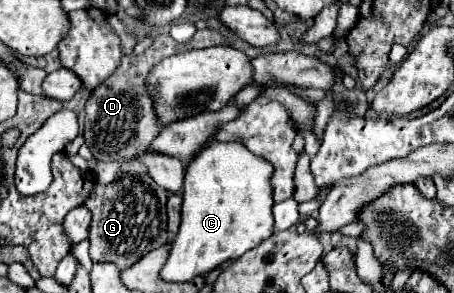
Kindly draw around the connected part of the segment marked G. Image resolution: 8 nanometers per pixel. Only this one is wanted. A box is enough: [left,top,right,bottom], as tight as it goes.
[86,180,168,270]

